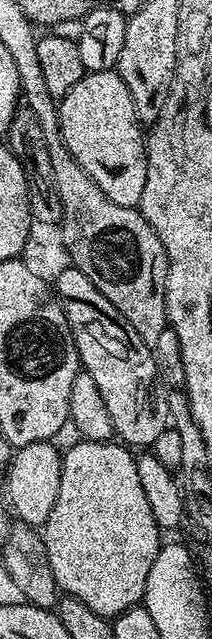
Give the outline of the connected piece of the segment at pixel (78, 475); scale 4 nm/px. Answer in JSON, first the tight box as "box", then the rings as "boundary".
{"box":[42,440,162,618],"boundary":[[[80,440],[76,442],[69,452],[63,453],[60,462],[60,485],[58,486],[58,498],[54,502],[54,510],[50,510],[48,520],[42,525],[42,539],[44,549],[50,558],[50,570],[54,570],[57,589],[65,596],[78,598],[78,602],[86,602],[94,614],[105,618],[115,618],[126,610],[137,607],[144,599],[146,590],[146,578],[150,575],[150,566],[154,566],[154,558],[159,554],[162,547],[162,530],[154,522],[154,514],[150,514],[150,502],[146,502],[146,493],[142,491],[142,482],[138,482],[138,466],[136,456],[128,453],[129,449],[120,442],[94,442],[93,440]]]}

